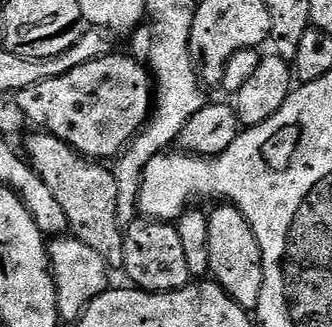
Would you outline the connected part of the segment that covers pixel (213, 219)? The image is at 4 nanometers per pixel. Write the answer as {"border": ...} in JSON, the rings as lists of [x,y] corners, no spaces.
{"border":[[[217,205],[214,211],[208,212],[211,229],[211,269],[209,275],[231,298],[246,309],[256,308],[263,281],[265,266],[261,256],[261,246],[243,213],[232,205]]]}

